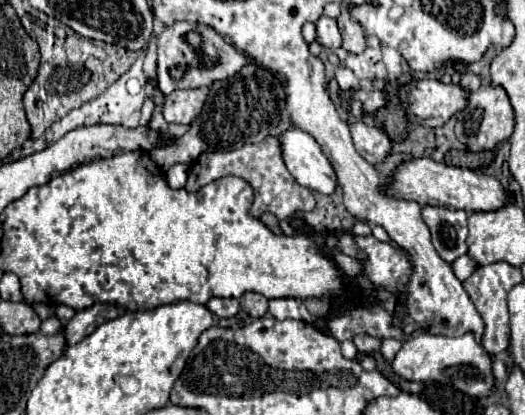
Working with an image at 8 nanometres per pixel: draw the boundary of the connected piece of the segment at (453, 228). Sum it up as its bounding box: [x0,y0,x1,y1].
[421,206,467,264]

